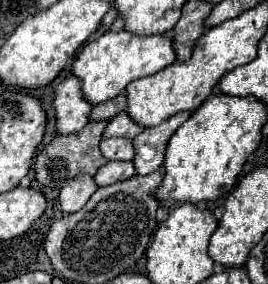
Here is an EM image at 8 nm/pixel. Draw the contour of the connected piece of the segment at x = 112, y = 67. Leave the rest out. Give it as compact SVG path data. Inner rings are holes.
M119 30L119 32L105 32L103 36L85 44L71 66L71 74L81 80L83 98L95 106L121 94L129 82L155 74L173 62L175 62L173 42L167 34L137 38L137 34Z

